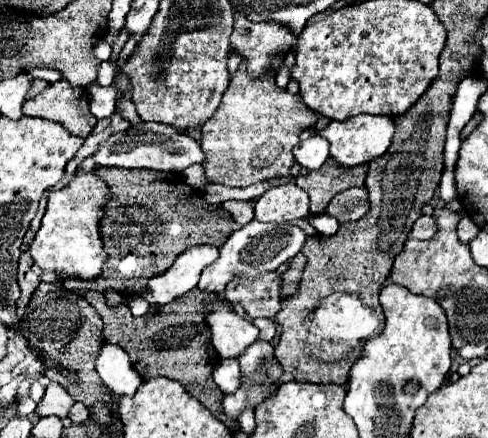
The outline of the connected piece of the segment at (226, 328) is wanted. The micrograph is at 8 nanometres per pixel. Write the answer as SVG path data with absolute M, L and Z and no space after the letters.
M213 305L207 315L207 323L211 329L211 343L225 359L237 359L251 343L259 339L259 329L225 305Z

